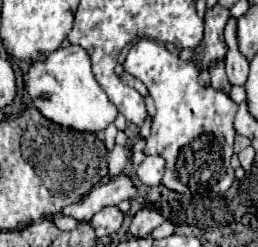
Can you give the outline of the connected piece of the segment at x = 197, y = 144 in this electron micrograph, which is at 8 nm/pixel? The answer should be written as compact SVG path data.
M140 39L132 45L128 51L128 57L124 61L124 69L138 77L150 91L154 103L156 103L156 115L154 115L154 125L152 133L148 137L146 155L162 155L166 159L166 173L162 179L162 185L166 185L172 191L178 193L224 193L234 181L234 169L230 165L230 157L234 153L234 117L238 105L224 93L214 87L204 87L200 85L200 71L192 61L184 61L176 55L172 55L164 45L152 41L152 39Z

